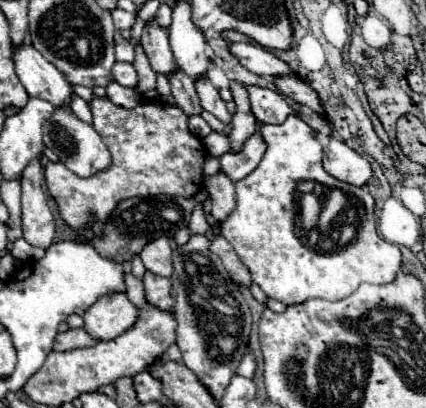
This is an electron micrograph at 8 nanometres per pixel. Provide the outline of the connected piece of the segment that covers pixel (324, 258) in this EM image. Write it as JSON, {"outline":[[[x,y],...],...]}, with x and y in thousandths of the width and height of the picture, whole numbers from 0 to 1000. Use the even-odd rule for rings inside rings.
{"outline":[[[681,282],[662,306],[615,306],[606,301],[606,321],[620,331],[629,350],[629,370],[610,404],[573,439],[554,449],[554,512],[526,537],[521,576],[545,596],[573,650],[592,664],[592,684],[610,708],[634,728],[671,748],[700,748],[723,733],[765,733],[793,738],[836,713],[845,694],[906,699],[920,694],[944,659],[944,620],[930,600],[906,596],[883,571],[878,537],[878,483],[864,458],[836,458],[808,444],[784,439],[756,409],[756,355],[742,336],[742,321],[723,311],[700,282]],[[704,444],[742,444],[765,458],[789,458],[808,468],[812,502],[798,527],[784,537],[784,566],[714,566],[704,542],[704,512],[695,507],[695,449]]]}

